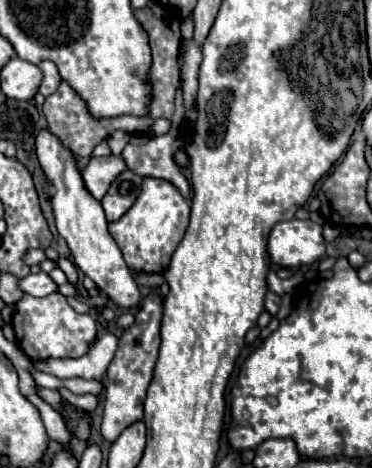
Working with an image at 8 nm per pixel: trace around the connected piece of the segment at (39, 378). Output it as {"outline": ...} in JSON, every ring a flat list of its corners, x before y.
{"outline":[[31,366,31,374,33,374,35,384,37,384,39,388,55,388,55,376,45,374,45,372,39,372,39,370,33,368,33,366]]}

